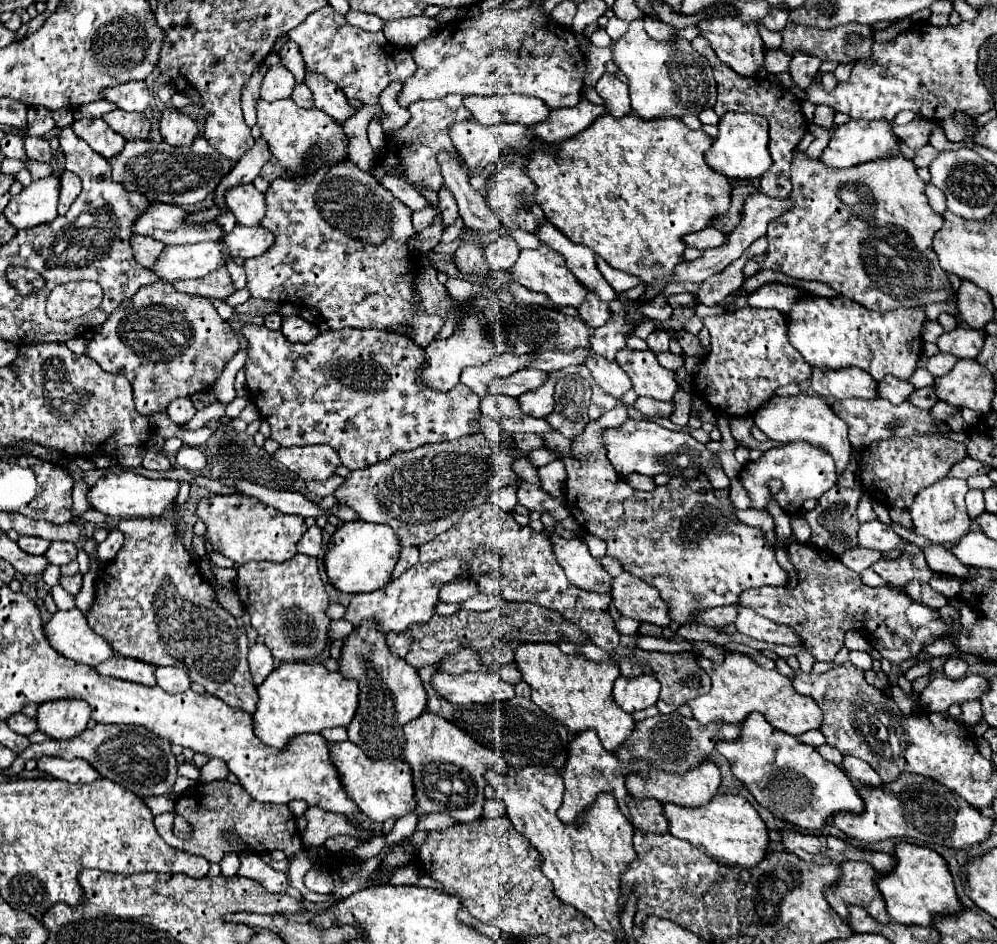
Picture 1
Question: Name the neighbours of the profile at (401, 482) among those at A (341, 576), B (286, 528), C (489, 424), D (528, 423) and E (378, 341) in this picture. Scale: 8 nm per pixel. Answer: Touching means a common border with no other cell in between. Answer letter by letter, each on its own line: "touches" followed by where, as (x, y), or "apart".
A: touches (386, 525)
B: apart
C: touches (489, 439)
D: touches (508, 431)
E: touches (414, 448)

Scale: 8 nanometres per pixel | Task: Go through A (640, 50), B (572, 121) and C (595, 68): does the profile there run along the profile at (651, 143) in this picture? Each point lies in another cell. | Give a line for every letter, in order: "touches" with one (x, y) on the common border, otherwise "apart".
A: touches (654, 119)
B: touches (582, 131)
C: apart

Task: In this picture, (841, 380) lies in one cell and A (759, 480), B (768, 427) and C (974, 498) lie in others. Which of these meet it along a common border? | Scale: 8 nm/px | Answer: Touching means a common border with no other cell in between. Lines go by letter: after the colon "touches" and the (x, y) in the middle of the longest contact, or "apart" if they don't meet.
A: apart
B: touches (822, 397)
C: apart

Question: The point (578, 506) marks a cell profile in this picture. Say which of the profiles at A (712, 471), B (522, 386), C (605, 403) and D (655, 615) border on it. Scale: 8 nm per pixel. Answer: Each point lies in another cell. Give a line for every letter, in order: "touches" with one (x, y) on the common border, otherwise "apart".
A: touches (606, 450)
B: apart
C: touches (605, 411)
D: touches (654, 587)

